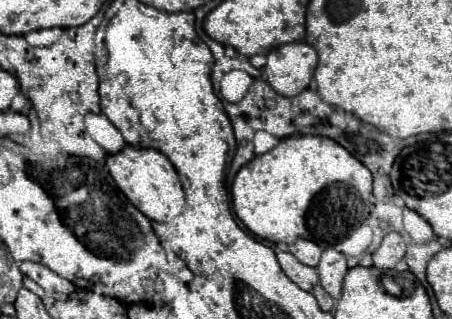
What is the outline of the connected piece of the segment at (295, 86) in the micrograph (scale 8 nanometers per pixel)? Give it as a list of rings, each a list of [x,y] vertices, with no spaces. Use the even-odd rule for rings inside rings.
[[[300,41],[280,45],[270,51],[266,59],[264,71],[268,75],[268,83],[286,97],[294,97],[304,91],[318,65],[316,49]]]

